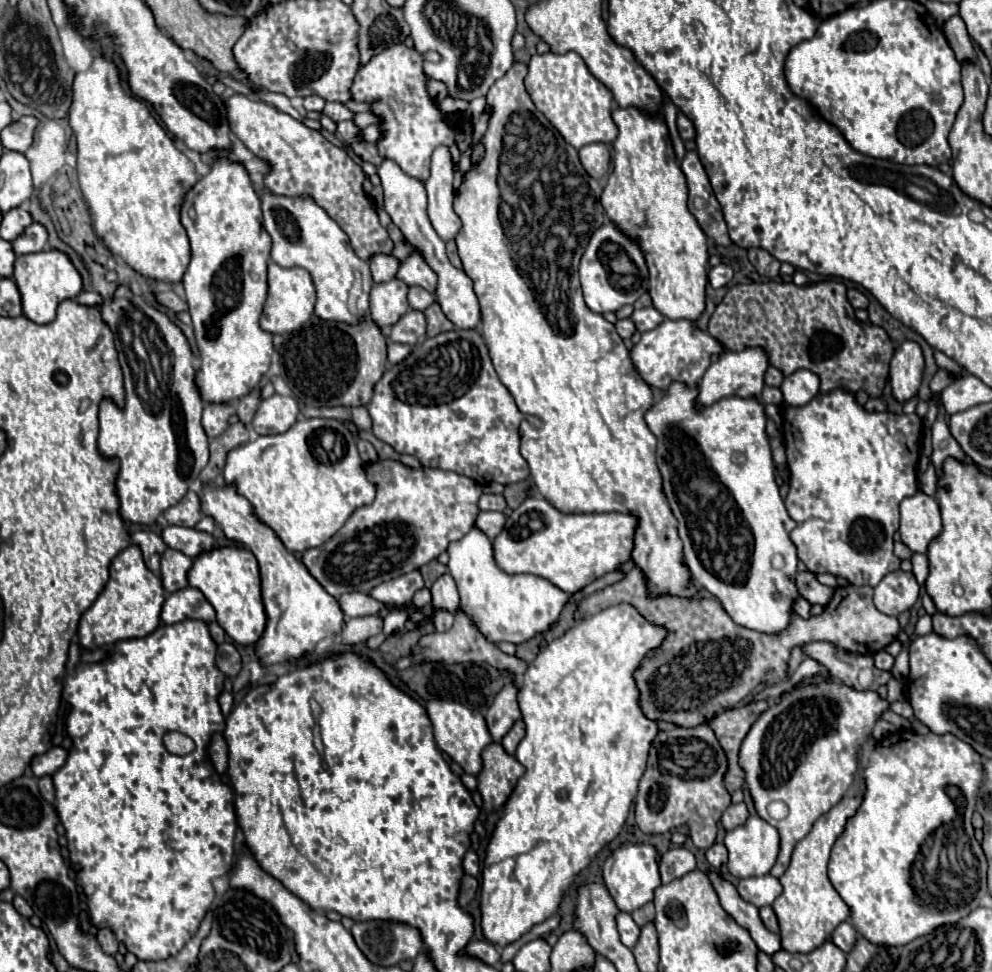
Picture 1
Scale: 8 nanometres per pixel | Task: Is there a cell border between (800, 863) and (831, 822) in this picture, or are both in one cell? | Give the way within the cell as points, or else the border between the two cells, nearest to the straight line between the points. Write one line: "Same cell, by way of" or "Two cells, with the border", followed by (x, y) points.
Same cell, by way of (799, 856)

